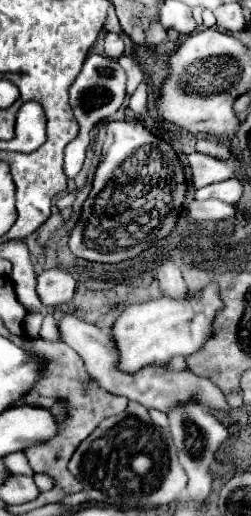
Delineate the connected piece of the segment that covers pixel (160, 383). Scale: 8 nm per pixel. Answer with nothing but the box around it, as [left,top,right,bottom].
[58,314,232,412]

